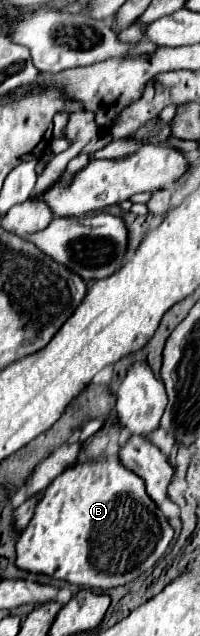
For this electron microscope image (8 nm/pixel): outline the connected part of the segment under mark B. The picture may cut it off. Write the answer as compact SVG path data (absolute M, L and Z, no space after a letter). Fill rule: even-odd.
M117 456L101 462L73 464L45 488L43 500L37 504L29 526L17 540L17 566L21 570L67 580L77 586L107 590L113 586L123 586L151 570L169 548L173 534L173 526L165 514L159 510L153 498L147 496L143 480L129 472Z

